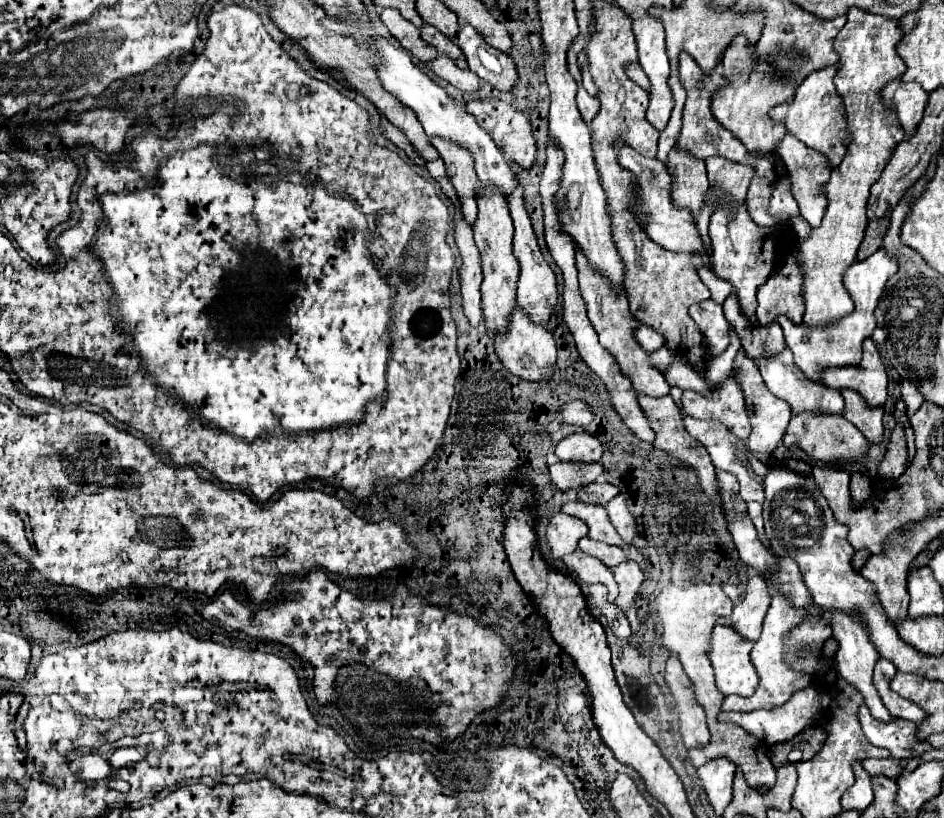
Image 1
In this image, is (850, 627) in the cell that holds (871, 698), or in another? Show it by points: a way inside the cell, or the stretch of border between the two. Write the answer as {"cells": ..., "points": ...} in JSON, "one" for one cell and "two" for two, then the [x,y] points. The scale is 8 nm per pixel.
{"cells":"one","points":[[860,682]]}

